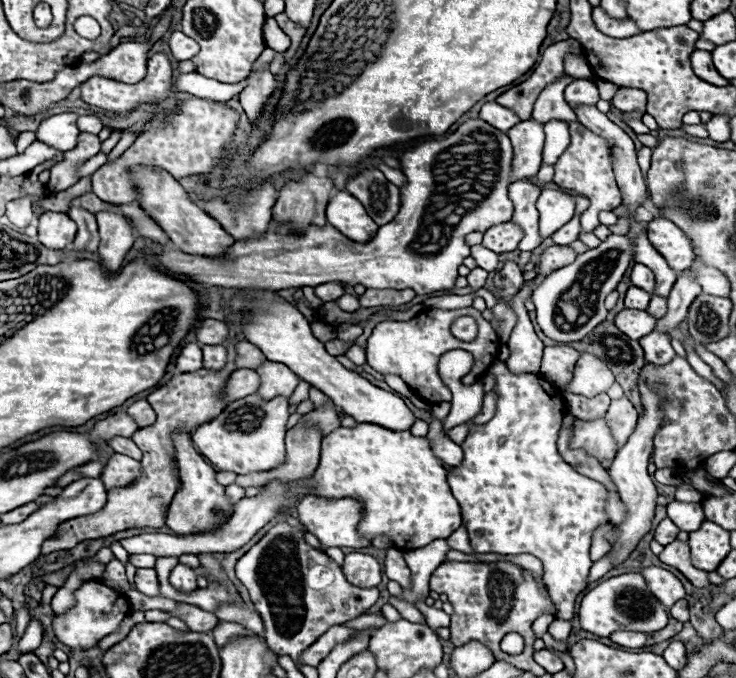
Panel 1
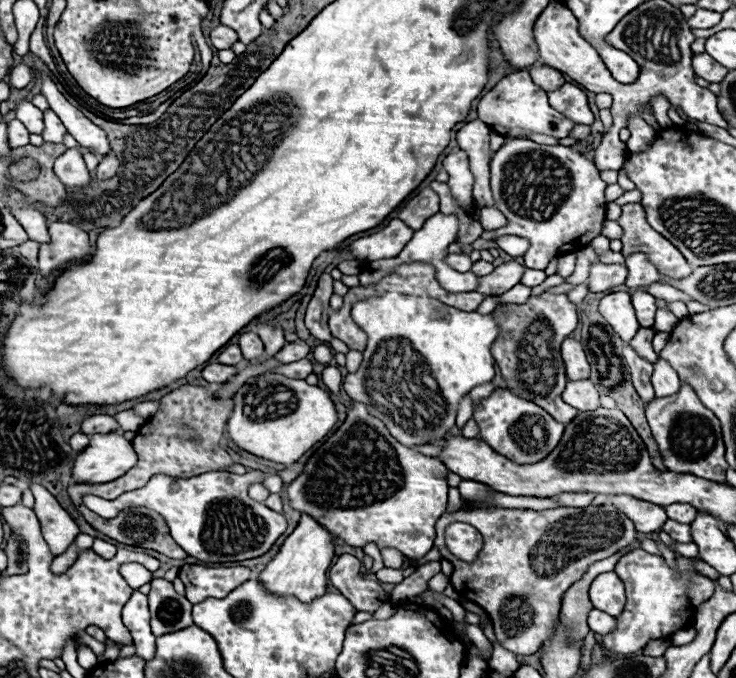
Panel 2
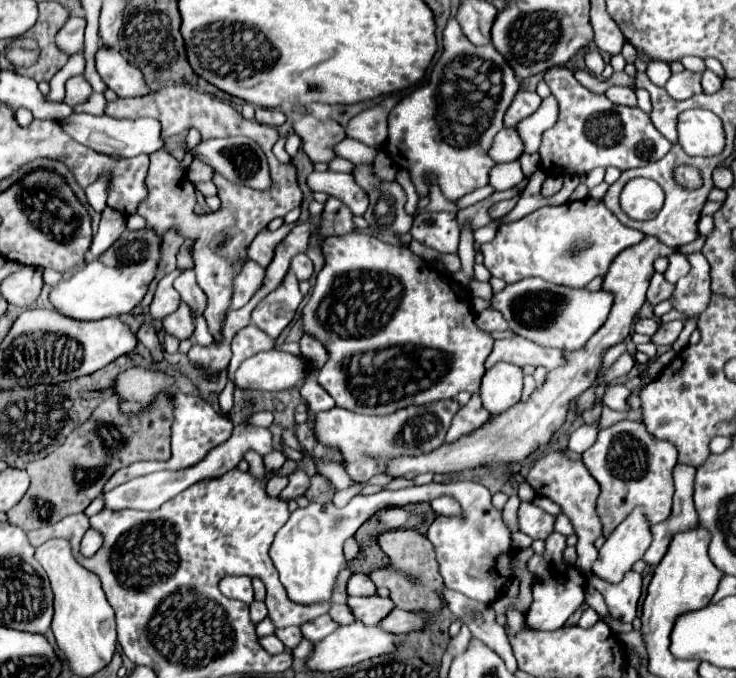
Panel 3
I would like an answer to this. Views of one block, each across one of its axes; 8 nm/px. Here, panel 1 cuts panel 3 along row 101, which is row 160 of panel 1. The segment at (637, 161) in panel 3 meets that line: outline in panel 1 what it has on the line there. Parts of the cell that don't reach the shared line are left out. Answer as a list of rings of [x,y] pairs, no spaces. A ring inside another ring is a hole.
[[[570,122],[570,146],[564,150],[564,154],[554,164],[554,184],[564,190],[576,190],[578,194],[586,196],[590,200],[590,208],[582,212],[580,216],[580,234],[592,232],[598,222],[598,212],[602,210],[614,210],[622,204],[622,194],[614,180],[614,170],[610,164],[610,148],[604,142],[604,138],[596,136],[588,128],[584,128],[580,122]]]

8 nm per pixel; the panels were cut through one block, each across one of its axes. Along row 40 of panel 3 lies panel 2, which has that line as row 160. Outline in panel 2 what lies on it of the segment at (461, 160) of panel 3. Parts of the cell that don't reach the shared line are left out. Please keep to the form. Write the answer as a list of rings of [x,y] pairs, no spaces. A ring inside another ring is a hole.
[[[464,150],[452,152],[444,158],[442,166],[450,174],[448,186],[450,186],[452,198],[456,200],[458,208],[466,212],[468,204],[472,202],[472,184],[474,184],[474,174],[468,164],[468,154]]]

